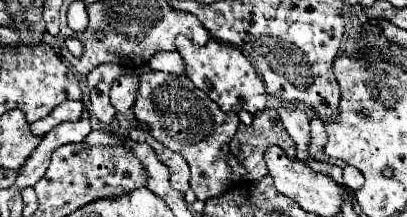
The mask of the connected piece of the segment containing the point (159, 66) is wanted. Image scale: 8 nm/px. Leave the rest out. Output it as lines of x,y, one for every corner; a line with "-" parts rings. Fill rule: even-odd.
157,52
151,60
149,66
153,70
169,72
169,74
183,74
185,72
185,62
179,56
179,52

